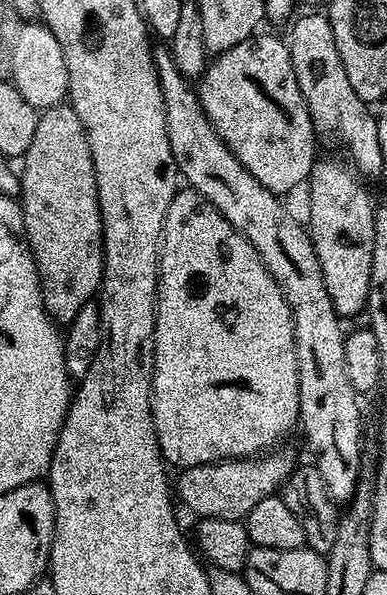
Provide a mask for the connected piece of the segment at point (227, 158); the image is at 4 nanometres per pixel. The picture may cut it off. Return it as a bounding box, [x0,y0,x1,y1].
[155,49,365,506]

